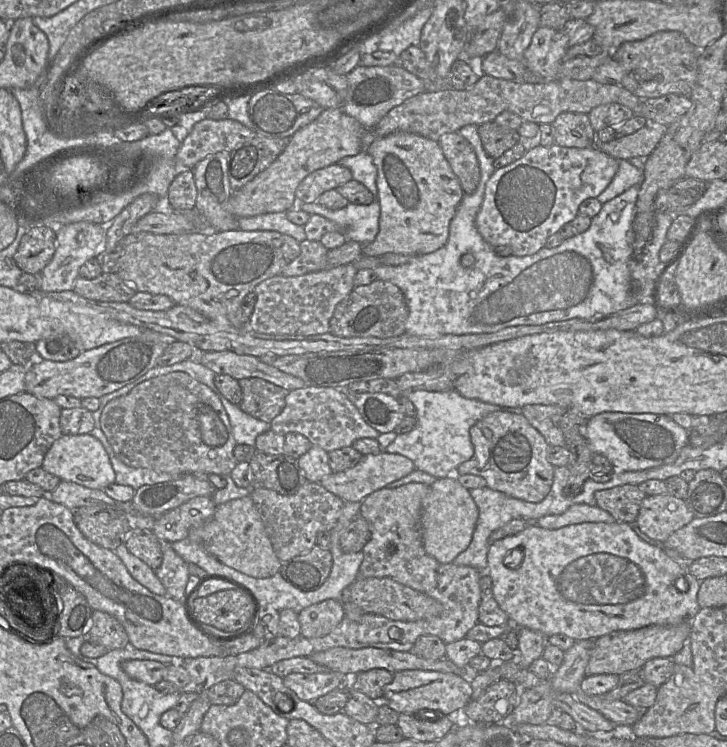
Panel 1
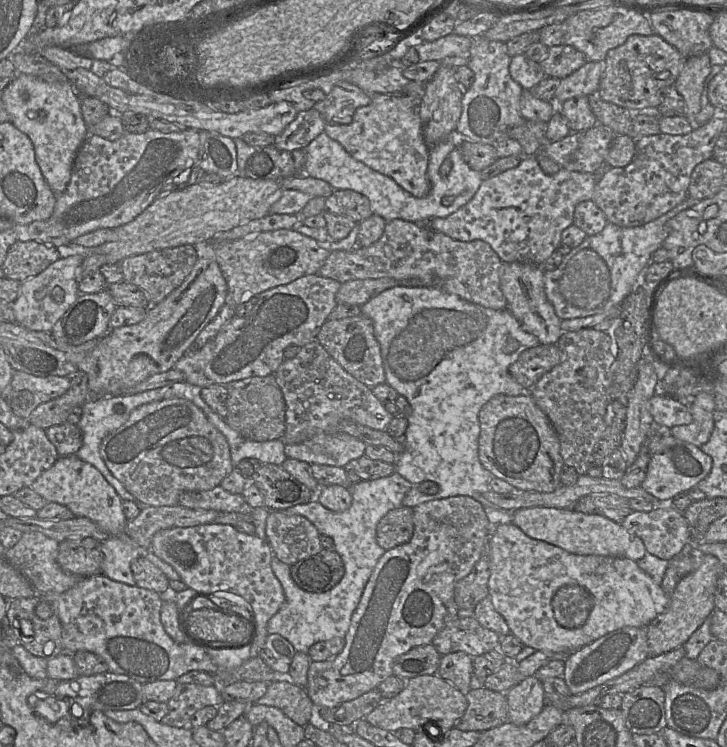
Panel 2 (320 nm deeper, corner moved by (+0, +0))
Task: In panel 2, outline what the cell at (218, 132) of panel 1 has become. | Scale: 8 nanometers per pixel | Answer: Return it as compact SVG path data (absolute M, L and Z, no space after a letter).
M187 128L163 133L149 129L145 133L125 133L114 141L88 135L76 154L66 189L56 194L51 217L29 224L14 224L17 240L37 241L57 248L94 230L115 229L131 222L162 194L164 185L177 172L197 164L199 131Z

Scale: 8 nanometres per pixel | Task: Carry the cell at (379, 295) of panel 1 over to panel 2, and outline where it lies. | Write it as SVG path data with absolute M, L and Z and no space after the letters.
M359 314L336 320L327 319L321 326L316 339L358 381L368 387L385 383L380 345L374 335L373 321L369 317Z

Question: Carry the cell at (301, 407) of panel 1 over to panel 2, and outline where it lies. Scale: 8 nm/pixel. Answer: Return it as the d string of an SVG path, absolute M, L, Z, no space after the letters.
M321 433L299 444L285 445L287 458L309 464L344 467L364 455L367 444L348 433Z

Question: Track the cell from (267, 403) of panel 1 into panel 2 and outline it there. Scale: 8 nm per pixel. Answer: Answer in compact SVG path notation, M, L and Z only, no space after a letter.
M274 374L251 376L226 384L227 415L224 420L243 438L252 441L281 439L285 432L286 404Z

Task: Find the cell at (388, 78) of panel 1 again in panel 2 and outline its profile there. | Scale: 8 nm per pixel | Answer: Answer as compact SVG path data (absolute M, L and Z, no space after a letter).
M339 81L314 108L326 123L348 125L352 122L355 111L369 105L371 101L372 96L358 86L347 81Z

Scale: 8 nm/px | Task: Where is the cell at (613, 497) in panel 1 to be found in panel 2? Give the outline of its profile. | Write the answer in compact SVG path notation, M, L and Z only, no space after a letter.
M614 494L587 495L580 498L573 509L586 514L598 514L622 523L632 512L629 500Z

